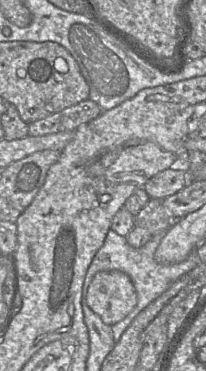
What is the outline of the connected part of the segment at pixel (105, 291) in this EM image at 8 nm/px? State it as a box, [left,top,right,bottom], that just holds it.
[87,270,137,325]

